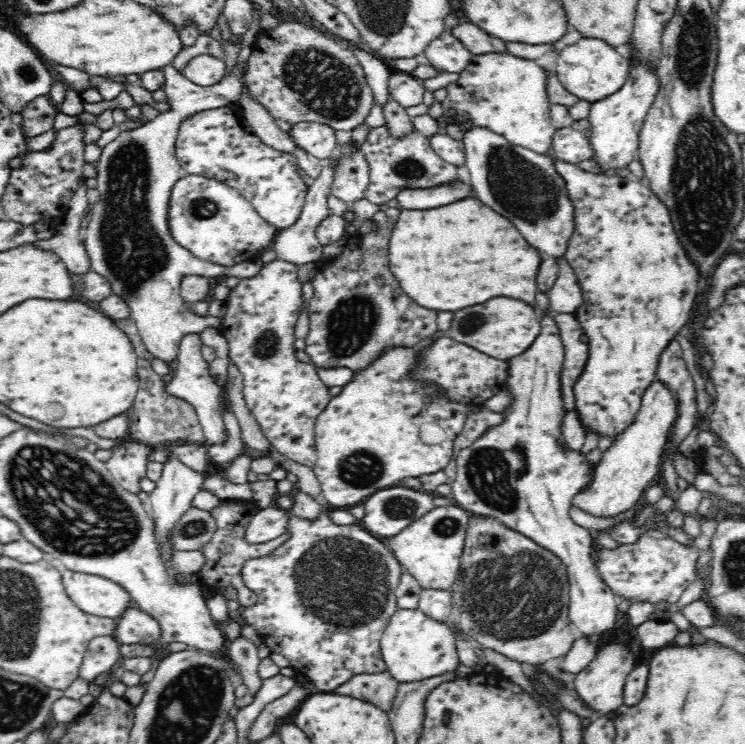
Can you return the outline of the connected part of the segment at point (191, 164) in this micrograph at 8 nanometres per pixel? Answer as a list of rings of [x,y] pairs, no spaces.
[[[238,102],[196,112],[190,118],[186,118],[178,128],[175,155],[184,174],[207,176],[230,185],[253,204],[263,219],[273,224],[278,230],[290,228],[302,214],[304,196],[309,188],[298,173],[298,159],[293,153],[278,151],[264,144],[246,122]]]

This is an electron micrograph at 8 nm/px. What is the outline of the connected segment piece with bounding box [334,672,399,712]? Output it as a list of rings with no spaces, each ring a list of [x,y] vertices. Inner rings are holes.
[[[388,672],[382,674],[368,674],[368,676],[354,676],[350,682],[342,684],[334,692],[344,696],[354,696],[358,700],[366,700],[376,704],[382,710],[390,710],[394,696],[396,696],[398,680]]]

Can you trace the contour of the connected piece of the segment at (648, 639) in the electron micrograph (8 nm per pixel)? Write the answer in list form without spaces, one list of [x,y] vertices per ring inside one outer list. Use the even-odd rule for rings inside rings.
[[[648,619],[636,627],[636,634],[638,634],[640,646],[643,649],[652,648],[657,650],[672,644],[678,632],[678,627],[667,619]]]

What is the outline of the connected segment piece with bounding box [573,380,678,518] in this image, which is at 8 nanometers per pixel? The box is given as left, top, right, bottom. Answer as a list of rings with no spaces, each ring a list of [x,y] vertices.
[[[657,380],[653,381],[643,394],[633,424],[617,434],[613,443],[603,452],[601,460],[593,467],[593,479],[573,498],[573,505],[588,514],[592,514],[592,516],[596,516],[596,518],[610,518],[610,516],[624,514],[628,510],[637,510],[636,507],[638,500],[642,498],[642,492],[649,485],[657,482],[660,465],[666,452],[666,446],[669,444],[670,432],[676,418],[678,418],[677,410],[675,394],[665,385],[665,382],[662,384]]]

